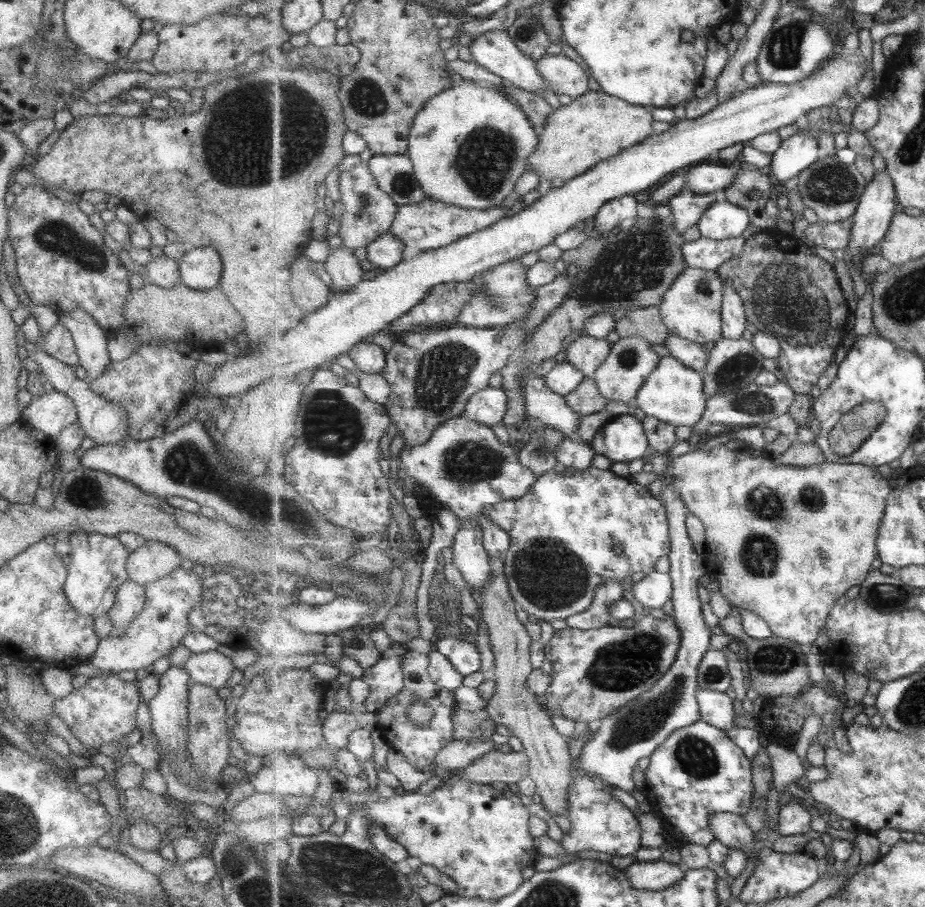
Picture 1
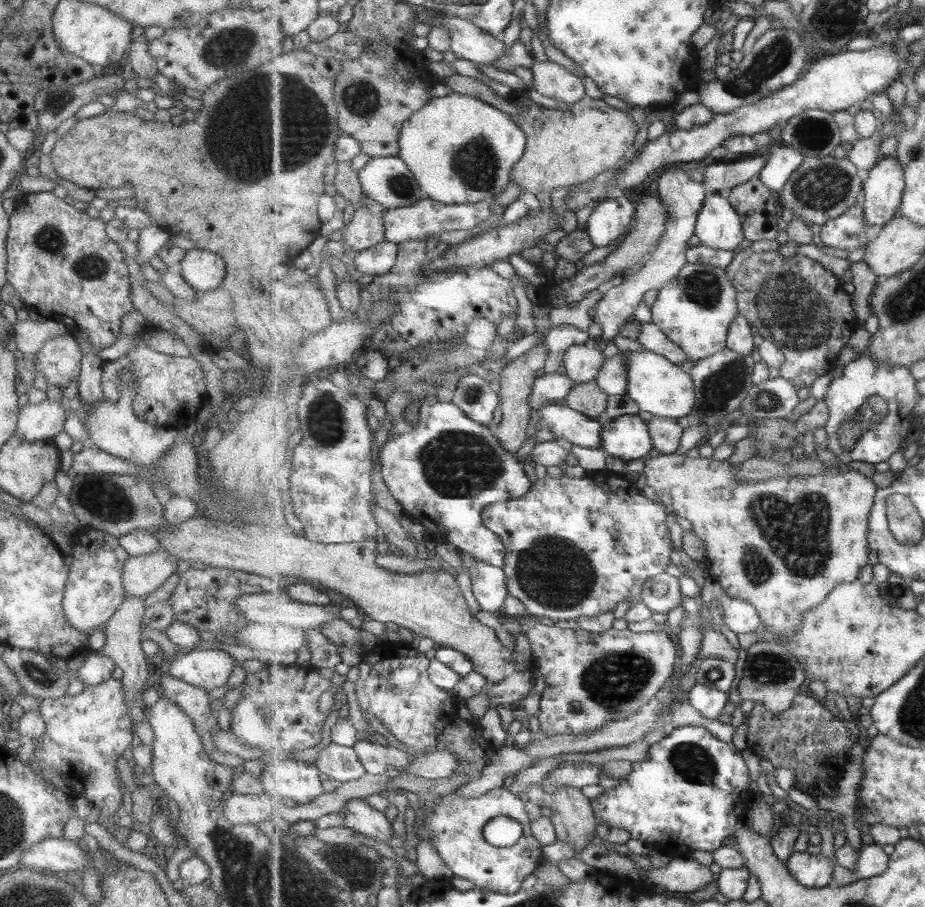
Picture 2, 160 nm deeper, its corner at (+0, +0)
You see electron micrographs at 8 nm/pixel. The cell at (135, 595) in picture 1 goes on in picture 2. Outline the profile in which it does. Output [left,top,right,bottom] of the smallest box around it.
[100,596,153,726]

